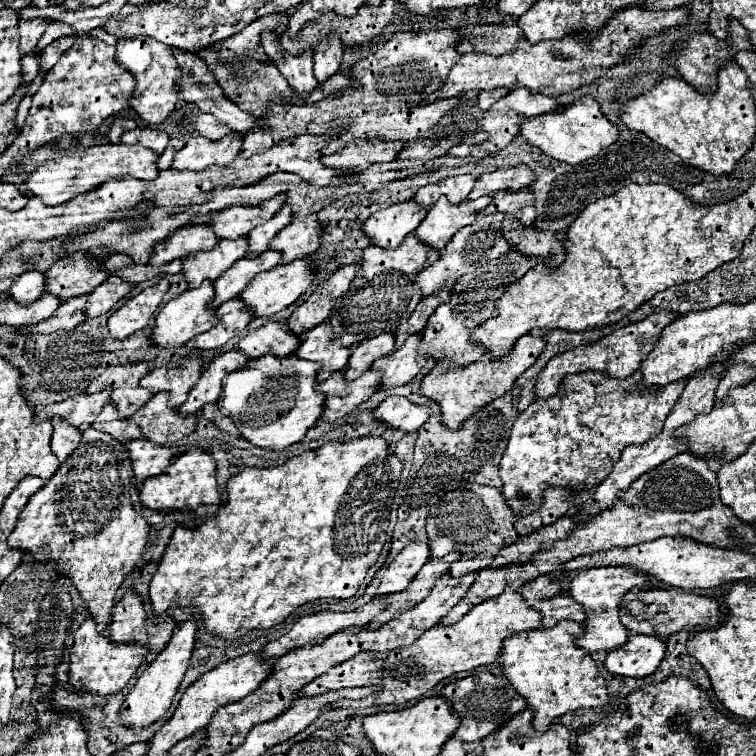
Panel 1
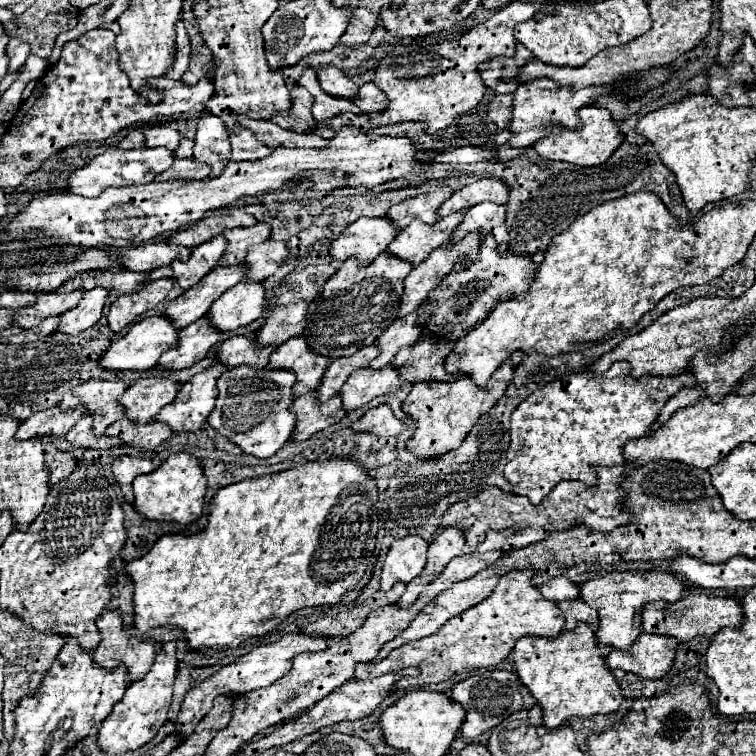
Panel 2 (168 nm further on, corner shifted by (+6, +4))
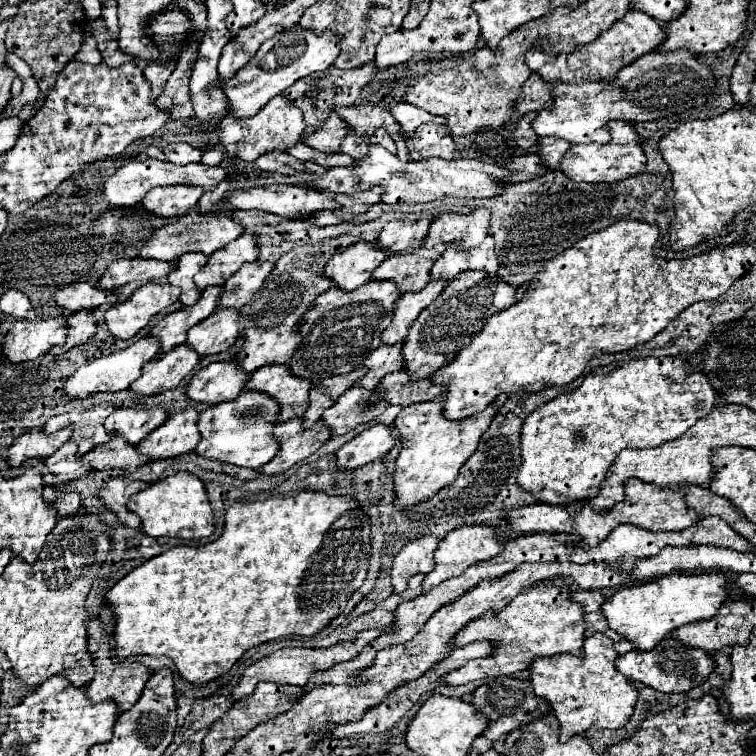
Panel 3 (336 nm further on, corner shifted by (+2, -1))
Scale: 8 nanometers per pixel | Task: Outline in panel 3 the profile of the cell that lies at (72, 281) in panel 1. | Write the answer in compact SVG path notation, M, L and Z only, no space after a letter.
M65 315L49 317L49 319L39 321L39 323L31 323L29 319L17 319L17 321L13 321L11 331L5 333L5 337L3 337L5 361L9 361L9 363L21 363L21 361L37 359L39 355L47 353L53 345L63 345L65 337L67 337L67 317Z

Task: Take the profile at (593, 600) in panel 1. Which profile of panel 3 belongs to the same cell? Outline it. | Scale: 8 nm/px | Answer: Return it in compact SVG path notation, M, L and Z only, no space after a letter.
M671 573L671 575L657 577L653 581L641 583L641 585L621 587L601 605L601 613L607 617L609 627L613 631L617 631L619 635L623 635L627 641L631 641L635 649L649 651L663 637L667 637L673 629L699 621L699 619L713 617L715 611L719 609L719 605L725 601L725 597L727 597L727 579L721 573Z

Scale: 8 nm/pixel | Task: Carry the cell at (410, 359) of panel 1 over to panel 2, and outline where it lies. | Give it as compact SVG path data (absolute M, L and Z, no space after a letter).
M393 366L381 370L361 368L349 376L349 380L341 386L337 394L343 402L343 410L351 412L369 404L377 396L397 392L399 386L401 386L399 372L395 372Z

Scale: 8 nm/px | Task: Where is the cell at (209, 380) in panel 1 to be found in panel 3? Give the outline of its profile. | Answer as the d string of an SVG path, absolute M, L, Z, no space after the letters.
M195 407L169 415L155 433L149 433L149 437L137 445L139 451L149 459L167 459L193 451L199 441L197 419L199 411Z

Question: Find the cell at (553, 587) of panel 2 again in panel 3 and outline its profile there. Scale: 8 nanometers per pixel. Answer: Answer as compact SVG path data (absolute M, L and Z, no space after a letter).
M573 591L571 601L581 603L585 613L591 613L591 611L599 611L601 603L605 601L605 595L601 591Z

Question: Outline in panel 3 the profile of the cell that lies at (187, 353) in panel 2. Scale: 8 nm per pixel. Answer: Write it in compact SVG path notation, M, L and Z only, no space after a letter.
M175 345L175 349L163 353L157 359L151 359L147 365L143 365L143 373L139 381L131 385L135 393L141 395L157 395L167 389L173 389L181 383L181 379L195 369L199 363L199 353L195 353L191 347Z

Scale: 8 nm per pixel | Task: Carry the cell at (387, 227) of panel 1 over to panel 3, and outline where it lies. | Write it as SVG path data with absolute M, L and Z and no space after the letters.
M357 241L345 251L333 255L327 265L325 273L333 279L341 289L353 291L371 279L373 269L387 257L375 243Z

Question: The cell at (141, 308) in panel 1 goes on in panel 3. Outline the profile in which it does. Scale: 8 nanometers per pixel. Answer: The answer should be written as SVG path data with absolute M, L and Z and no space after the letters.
M147 283L139 287L127 301L113 305L105 313L109 331L119 339L131 339L153 315L179 299L181 289L169 283Z

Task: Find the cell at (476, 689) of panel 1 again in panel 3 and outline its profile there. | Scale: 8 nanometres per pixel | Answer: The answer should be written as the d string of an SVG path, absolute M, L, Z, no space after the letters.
M501 677L495 681L487 681L481 687L477 687L471 695L471 703L487 717L489 725L483 731L483 737L487 737L489 741L497 741L501 735L507 735L509 731L523 727L539 717L543 717L545 713L549 713L549 703L543 701L541 697L535 697L531 681L527 679L515 679L515 677Z

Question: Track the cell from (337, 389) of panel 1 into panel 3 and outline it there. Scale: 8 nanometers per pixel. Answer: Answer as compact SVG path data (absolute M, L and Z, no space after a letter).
M299 417L291 421L283 421L283 425L275 425L275 437L281 441L281 449L267 465L263 465L263 473L275 475L283 473L295 463L303 461L311 453L315 453L323 443L329 441L331 429L323 427L319 431L319 423L311 429L303 429L303 421Z

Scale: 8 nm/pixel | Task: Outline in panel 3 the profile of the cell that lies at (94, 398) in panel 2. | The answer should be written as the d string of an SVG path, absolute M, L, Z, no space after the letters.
M103 401L103 403L99 403L95 407L89 407L89 409L75 409L75 411L69 411L69 413L55 415L55 417L47 419L47 423L43 427L45 427L47 433L53 433L53 431L73 423L71 439L79 445L77 453L83 455L83 453L91 451L93 447L97 447L101 443L107 443L113 437L103 427L107 415L113 413L113 411L115 411L115 405Z

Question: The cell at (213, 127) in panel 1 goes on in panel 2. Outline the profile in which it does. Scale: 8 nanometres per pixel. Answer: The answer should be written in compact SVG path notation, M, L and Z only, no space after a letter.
M239 128L239 132L231 132L231 146L233 146L233 160L259 160L273 152L273 148L265 146L255 138L253 132L247 128Z

